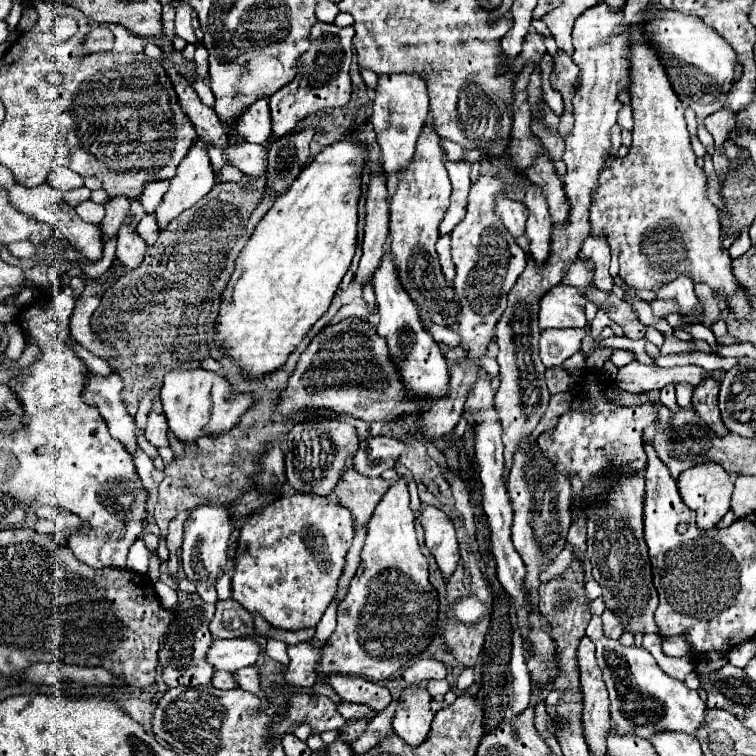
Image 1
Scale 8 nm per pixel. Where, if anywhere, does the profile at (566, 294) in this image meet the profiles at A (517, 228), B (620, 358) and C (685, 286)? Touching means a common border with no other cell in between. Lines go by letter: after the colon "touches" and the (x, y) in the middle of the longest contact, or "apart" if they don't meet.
A: apart
B: apart
C: apart

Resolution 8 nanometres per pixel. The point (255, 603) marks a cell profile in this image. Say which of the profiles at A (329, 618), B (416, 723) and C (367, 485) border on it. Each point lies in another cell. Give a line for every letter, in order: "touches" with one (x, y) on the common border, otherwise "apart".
A: touches (324, 612)
B: apart
C: touches (345, 507)

